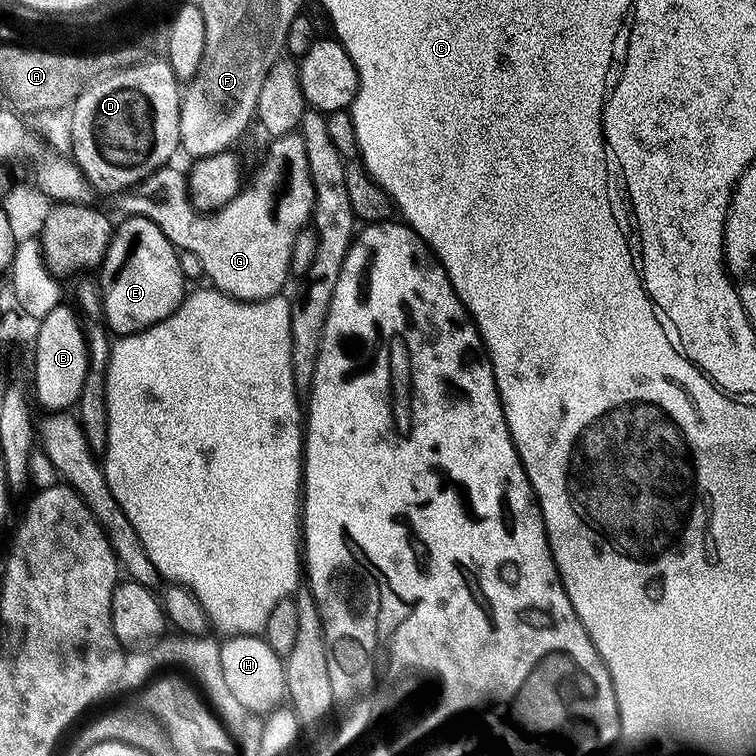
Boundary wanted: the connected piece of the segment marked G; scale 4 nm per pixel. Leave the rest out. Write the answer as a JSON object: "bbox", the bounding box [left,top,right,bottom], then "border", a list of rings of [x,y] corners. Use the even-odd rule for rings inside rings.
{"bbox":[119,131,314,300],"border":[[[299,131],[291,132],[285,136],[277,136],[271,141],[272,145],[268,148],[268,153],[264,156],[264,161],[260,164],[260,169],[252,176],[252,181],[245,183],[240,189],[240,193],[234,197],[226,206],[217,208],[215,212],[202,213],[192,205],[192,199],[188,197],[188,181],[183,171],[172,168],[173,166],[165,166],[156,172],[151,172],[148,177],[141,183],[135,184],[133,188],[128,189],[119,197],[120,208],[124,214],[128,216],[145,216],[150,222],[154,222],[154,226],[158,226],[158,230],[162,230],[162,234],[166,234],[166,238],[180,252],[189,252],[190,254],[198,254],[198,262],[202,262],[202,270],[204,276],[209,280],[211,287],[217,292],[223,292],[225,296],[232,296],[235,300],[265,300],[271,296],[281,295],[285,291],[284,283],[290,280],[292,267],[290,266],[290,250],[294,250],[294,238],[298,238],[298,234],[306,227],[309,227],[312,219],[312,211],[314,210],[314,182],[310,182],[310,166],[306,163],[306,142],[300,136]]]}

